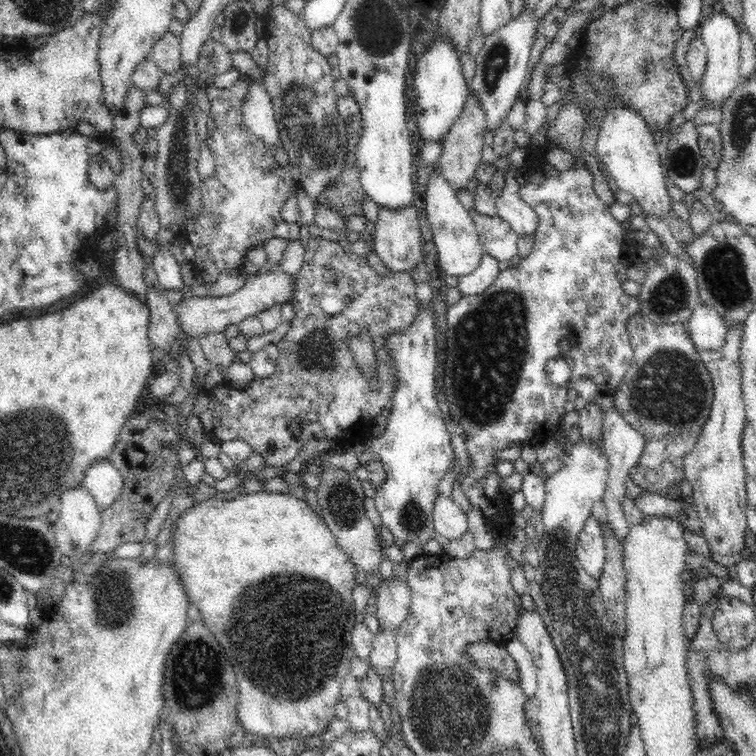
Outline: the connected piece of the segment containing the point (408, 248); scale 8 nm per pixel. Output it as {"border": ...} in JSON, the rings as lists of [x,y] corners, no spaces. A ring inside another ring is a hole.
{"border":[[[410,204],[400,210],[388,210],[383,206],[378,206],[378,213],[377,220],[374,222],[375,232],[370,238],[374,244],[375,253],[389,270],[409,273],[423,260],[420,221],[416,207]]]}

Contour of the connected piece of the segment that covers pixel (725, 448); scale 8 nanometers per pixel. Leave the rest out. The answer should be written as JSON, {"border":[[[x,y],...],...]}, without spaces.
{"border":[[[744,325],[729,329],[726,343],[719,350],[700,350],[702,363],[713,381],[715,396],[708,420],[693,450],[683,460],[685,479],[693,488],[693,504],[701,522],[701,535],[709,546],[709,557],[716,564],[730,568],[730,578],[735,577],[733,571],[736,570],[736,564],[744,558],[744,534],[748,530],[746,475],[741,443],[746,412],[740,367],[743,330]]]}

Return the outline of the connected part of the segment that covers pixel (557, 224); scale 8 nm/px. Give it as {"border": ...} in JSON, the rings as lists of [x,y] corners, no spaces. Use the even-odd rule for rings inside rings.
{"border":[[[547,143],[542,146],[530,144],[528,147],[531,149],[530,157],[521,168],[517,170],[517,173],[522,173],[522,171],[526,170],[532,171],[528,176],[526,184],[520,188],[519,195],[520,198],[526,202],[526,204],[530,205],[530,207],[536,211],[536,214],[538,214],[539,222],[534,232],[535,241],[533,243],[533,249],[526,258],[522,259],[513,268],[501,270],[496,280],[486,288],[482,294],[461,296],[457,303],[449,307],[448,314],[446,314],[448,326],[446,326],[446,362],[444,362],[444,374],[446,374],[446,376],[444,376],[443,392],[450,406],[451,418],[464,429],[465,437],[463,439],[465,440],[468,457],[472,459],[472,466],[468,468],[468,472],[464,475],[464,478],[460,479],[460,490],[464,492],[469,502],[480,510],[486,526],[492,530],[493,534],[500,533],[503,529],[507,529],[509,520],[512,520],[513,516],[510,507],[508,507],[509,495],[502,490],[502,477],[500,477],[496,471],[496,453],[509,448],[513,442],[522,443],[524,440],[526,442],[537,443],[552,436],[559,428],[560,420],[562,420],[562,417],[566,414],[563,406],[567,402],[568,391],[582,378],[592,379],[596,387],[604,393],[611,394],[616,392],[616,386],[622,382],[622,378],[624,378],[624,374],[626,374],[626,370],[628,370],[628,366],[630,366],[633,358],[633,347],[630,343],[630,337],[628,337],[628,331],[626,331],[626,322],[628,322],[628,318],[631,318],[640,311],[640,301],[638,301],[637,296],[628,296],[622,289],[622,284],[624,284],[624,281],[627,279],[626,272],[628,272],[628,268],[631,266],[632,261],[630,254],[628,254],[628,249],[632,243],[632,237],[627,230],[624,229],[624,225],[610,215],[610,205],[605,204],[594,192],[593,174],[588,171],[586,163],[580,158],[574,158],[574,164],[572,164],[570,168],[566,168],[566,170],[556,170],[544,160],[544,152],[546,152]],[[567,337],[570,337],[573,343],[571,350],[565,353],[566,356],[564,356],[564,358],[570,362],[574,370],[572,370],[570,384],[557,387],[550,381],[546,373],[546,364],[548,364],[550,360],[559,358],[559,356],[562,355],[562,353],[558,351],[558,342]]]}

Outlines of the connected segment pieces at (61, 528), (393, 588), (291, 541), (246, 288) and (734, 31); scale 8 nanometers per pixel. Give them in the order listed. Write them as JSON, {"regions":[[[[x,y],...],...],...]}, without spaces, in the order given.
{"regions":[[[[83,485],[64,489],[57,505],[58,519],[51,523],[56,545],[64,556],[80,557],[90,551],[90,544],[101,527],[102,508]]],[[[392,576],[379,584],[375,614],[381,628],[399,628],[406,620],[411,594],[407,583],[402,582],[397,576]]],[[[249,489],[239,496],[235,496],[231,500],[225,500],[222,497],[199,497],[197,499],[197,503],[186,510],[186,512],[182,512],[180,517],[174,522],[176,528],[172,530],[172,542],[173,542],[173,558],[172,563],[175,568],[176,574],[178,578],[181,580],[183,584],[184,590],[186,590],[186,595],[188,595],[188,599],[190,603],[194,604],[196,608],[199,610],[199,617],[201,621],[204,623],[204,626],[210,630],[210,632],[215,636],[215,639],[222,645],[222,648],[226,650],[226,656],[228,656],[228,660],[230,660],[230,664],[232,664],[232,668],[234,668],[234,672],[236,672],[236,678],[238,683],[238,702],[237,702],[237,717],[242,725],[242,728],[246,730],[246,732],[251,732],[252,734],[258,736],[264,736],[266,738],[275,737],[276,739],[285,739],[288,737],[302,737],[306,738],[309,736],[320,736],[324,729],[327,727],[327,724],[334,718],[335,712],[335,704],[338,702],[340,698],[340,689],[342,688],[342,683],[348,674],[351,672],[350,670],[350,660],[352,660],[352,656],[355,656],[354,645],[352,644],[351,632],[354,628],[354,625],[357,622],[358,614],[355,613],[354,605],[353,605],[353,590],[357,585],[354,578],[355,566],[352,564],[348,555],[342,550],[342,547],[338,544],[336,535],[327,527],[325,523],[325,519],[322,517],[317,505],[314,504],[313,501],[304,501],[304,499],[300,499],[296,497],[296,495],[286,494],[286,493],[268,493],[265,490],[258,489]]],[[[269,269],[266,274],[253,276],[244,283],[234,294],[222,294],[220,297],[185,297],[175,307],[176,321],[179,331],[190,338],[199,339],[204,334],[222,332],[231,325],[238,325],[242,320],[258,316],[260,312],[270,308],[273,304],[284,304],[290,302],[297,284],[296,274],[286,274],[279,270]]],[[[712,14],[710,18],[706,18],[704,22],[698,26],[698,36],[701,38],[705,47],[707,48],[706,66],[699,80],[699,89],[701,98],[704,98],[704,108],[710,106],[720,106],[724,104],[727,98],[732,96],[732,92],[741,78],[739,75],[740,68],[740,27],[730,15],[725,14]]]]}

